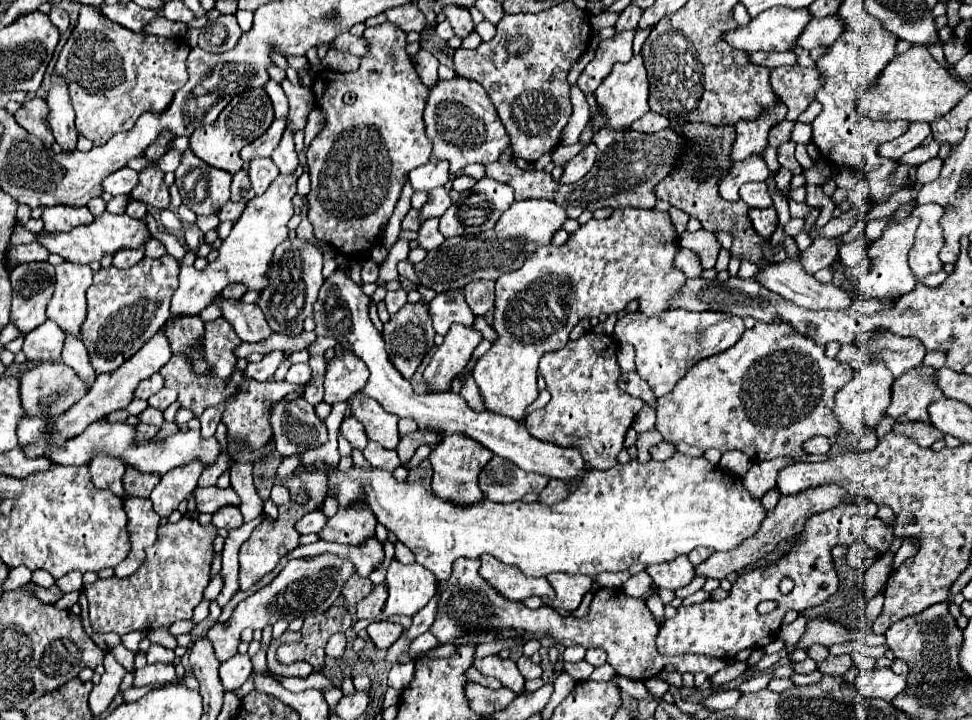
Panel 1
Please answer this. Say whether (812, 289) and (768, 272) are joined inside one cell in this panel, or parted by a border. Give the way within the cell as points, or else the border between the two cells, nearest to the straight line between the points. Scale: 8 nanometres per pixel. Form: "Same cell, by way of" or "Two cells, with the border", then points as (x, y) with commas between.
Same cell, by way of (813, 286)

